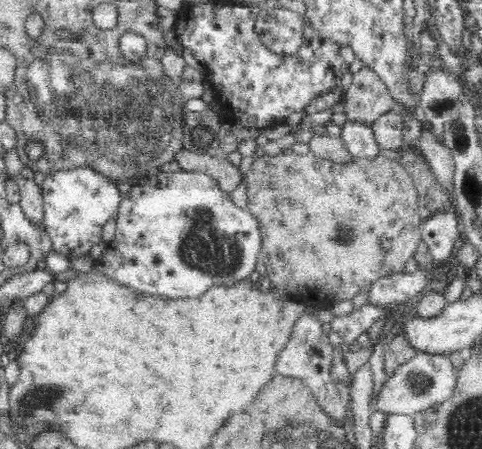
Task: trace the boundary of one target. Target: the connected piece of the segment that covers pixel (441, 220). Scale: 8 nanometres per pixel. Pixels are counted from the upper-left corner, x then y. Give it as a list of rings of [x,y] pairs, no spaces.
[[[456,209],[440,211],[421,223],[421,235],[435,262],[453,260],[454,244],[458,240],[458,220]]]

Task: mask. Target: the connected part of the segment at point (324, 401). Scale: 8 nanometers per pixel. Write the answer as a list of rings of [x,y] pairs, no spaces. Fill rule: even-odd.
[[[302,314],[296,321],[296,326],[294,326],[294,331],[290,336],[290,342],[280,352],[274,370],[279,377],[294,377],[302,381],[312,391],[313,398],[322,412],[326,413],[338,427],[346,428],[346,403],[341,401],[338,387],[330,377],[333,348],[330,345],[329,336],[324,334],[324,330],[320,330],[318,338],[308,338],[314,332],[316,332],[314,317]]]

